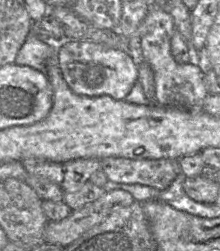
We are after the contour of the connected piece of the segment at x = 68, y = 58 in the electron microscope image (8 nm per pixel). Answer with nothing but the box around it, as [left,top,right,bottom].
[57,40,138,100]

